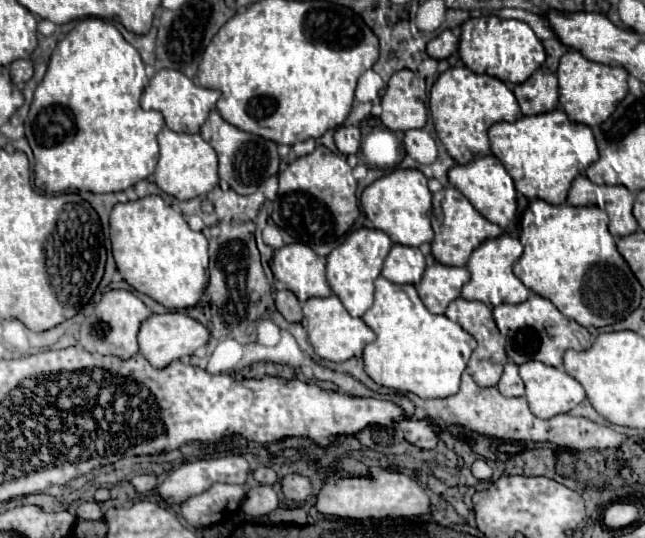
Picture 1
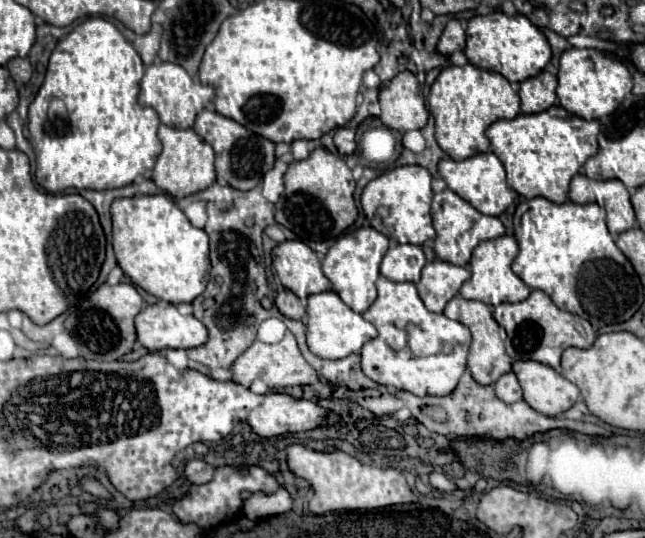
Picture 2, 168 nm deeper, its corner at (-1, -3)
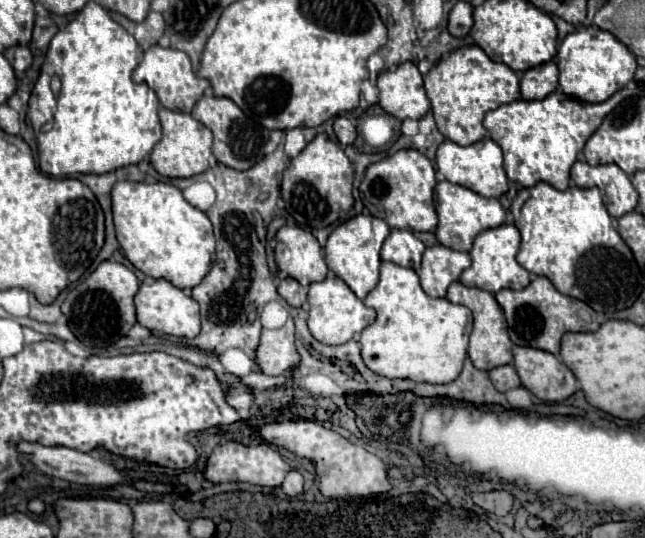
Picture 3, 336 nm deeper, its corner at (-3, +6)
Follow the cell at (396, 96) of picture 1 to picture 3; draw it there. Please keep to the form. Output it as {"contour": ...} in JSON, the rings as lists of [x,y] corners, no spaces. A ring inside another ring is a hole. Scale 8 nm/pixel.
{"contour":[[[404,62],[392,70],[380,72],[376,86],[380,106],[398,120],[418,120],[430,110],[430,100],[422,84],[422,74],[412,62]]]}

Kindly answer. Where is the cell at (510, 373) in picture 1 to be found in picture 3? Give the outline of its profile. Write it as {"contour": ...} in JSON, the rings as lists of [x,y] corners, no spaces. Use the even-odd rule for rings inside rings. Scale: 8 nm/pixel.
{"contour":[[[510,364],[492,368],[492,370],[490,370],[490,380],[492,380],[492,384],[496,386],[498,392],[506,392],[506,390],[510,390],[510,388],[520,386],[520,378],[518,378],[514,366],[510,366]]]}

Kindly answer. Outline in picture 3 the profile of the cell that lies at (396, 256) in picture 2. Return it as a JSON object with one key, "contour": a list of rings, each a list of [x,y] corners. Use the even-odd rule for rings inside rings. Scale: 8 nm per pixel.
{"contour":[[[392,230],[382,244],[380,258],[398,266],[420,270],[420,260],[426,246],[410,230]]]}

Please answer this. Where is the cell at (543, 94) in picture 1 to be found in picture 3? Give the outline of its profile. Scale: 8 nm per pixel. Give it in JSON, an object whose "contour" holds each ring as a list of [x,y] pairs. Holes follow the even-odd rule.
{"contour":[[[554,62],[530,68],[520,78],[520,90],[524,100],[542,100],[558,88],[558,68]]]}

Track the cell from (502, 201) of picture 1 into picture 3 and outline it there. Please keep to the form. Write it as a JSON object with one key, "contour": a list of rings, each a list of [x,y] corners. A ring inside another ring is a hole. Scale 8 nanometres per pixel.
{"contour":[[[482,138],[480,142],[470,146],[460,146],[452,140],[444,140],[436,152],[436,168],[446,180],[452,180],[454,184],[464,184],[466,188],[472,188],[480,196],[500,198],[504,192],[508,192],[508,178],[502,164],[502,150],[492,138]]]}

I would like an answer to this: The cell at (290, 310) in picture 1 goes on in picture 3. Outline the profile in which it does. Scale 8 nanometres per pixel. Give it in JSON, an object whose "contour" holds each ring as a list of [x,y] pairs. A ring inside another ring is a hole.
{"contour":[[[282,276],[278,284],[278,294],[290,304],[290,306],[304,306],[306,304],[306,288],[288,276]]]}

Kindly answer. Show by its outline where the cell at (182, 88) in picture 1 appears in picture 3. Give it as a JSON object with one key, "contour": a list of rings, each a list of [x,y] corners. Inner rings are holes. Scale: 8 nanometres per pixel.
{"contour":[[[158,44],[144,52],[142,62],[132,72],[132,78],[136,82],[146,82],[156,92],[156,96],[158,96],[158,100],[164,108],[180,110],[180,112],[192,112],[196,100],[200,100],[204,90],[210,86],[208,80],[194,74],[190,58],[188,58],[186,52],[172,50],[172,48],[162,48]]]}

